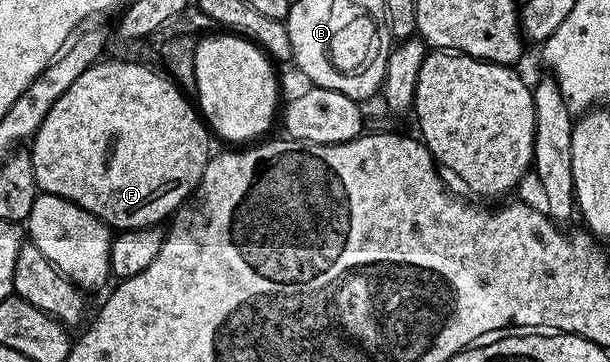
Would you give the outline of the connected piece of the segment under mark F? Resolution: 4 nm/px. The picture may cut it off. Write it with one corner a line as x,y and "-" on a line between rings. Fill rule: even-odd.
102,59
87,70
83,70
83,74
79,74
79,78
75,78
75,82
71,82
71,86
67,86
67,90
57,99
55,106
51,106
51,110
47,110
47,118
43,118
39,130
31,141
35,182
44,195
70,200
72,204
77,204
83,210
98,216
104,224
109,225
110,229
151,228
168,221
199,186
199,182
203,178
203,170
211,155
211,149
209,149
211,132
204,119
199,115
198,109
191,103
190,97
156,67
154,67
155,69
148,68
147,65
136,64
133,60
109,59

